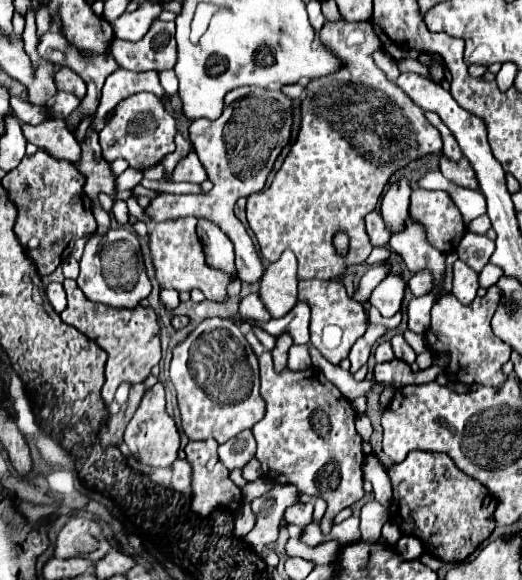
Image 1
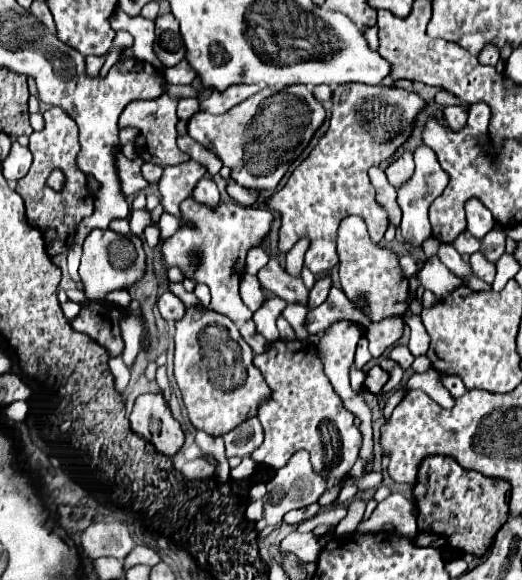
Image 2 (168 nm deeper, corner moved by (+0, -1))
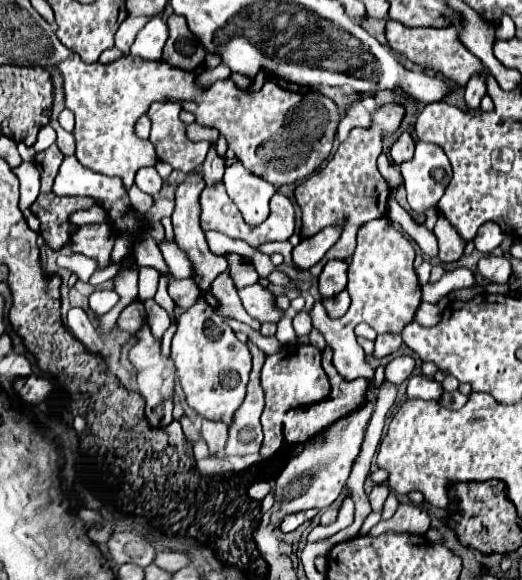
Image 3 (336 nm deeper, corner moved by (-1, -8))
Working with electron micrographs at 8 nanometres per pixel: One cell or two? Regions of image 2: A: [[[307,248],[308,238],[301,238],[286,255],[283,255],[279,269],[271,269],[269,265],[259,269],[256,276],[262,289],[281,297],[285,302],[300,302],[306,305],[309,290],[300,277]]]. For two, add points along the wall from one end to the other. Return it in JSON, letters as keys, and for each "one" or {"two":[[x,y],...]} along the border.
{"A":{"two":[[282,260],[283,269],[291,276],[299,278]]}}

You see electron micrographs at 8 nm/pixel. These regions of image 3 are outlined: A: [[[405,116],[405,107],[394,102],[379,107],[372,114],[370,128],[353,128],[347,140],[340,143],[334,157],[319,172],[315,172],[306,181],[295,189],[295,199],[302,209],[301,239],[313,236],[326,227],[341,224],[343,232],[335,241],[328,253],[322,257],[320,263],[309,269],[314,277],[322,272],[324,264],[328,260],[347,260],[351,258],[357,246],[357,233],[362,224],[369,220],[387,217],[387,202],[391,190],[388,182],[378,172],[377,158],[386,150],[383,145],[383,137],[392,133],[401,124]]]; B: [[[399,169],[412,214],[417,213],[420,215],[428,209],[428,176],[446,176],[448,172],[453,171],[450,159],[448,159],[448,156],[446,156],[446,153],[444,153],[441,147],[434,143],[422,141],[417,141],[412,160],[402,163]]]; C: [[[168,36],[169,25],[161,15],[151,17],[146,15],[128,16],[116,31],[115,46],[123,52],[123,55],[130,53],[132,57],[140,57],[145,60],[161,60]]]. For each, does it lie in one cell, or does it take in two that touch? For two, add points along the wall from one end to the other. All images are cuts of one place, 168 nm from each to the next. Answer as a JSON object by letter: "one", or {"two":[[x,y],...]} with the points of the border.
{"A":"one","B":"one","C":{"two":[[149,17],[129,46],[130,52]]}}

